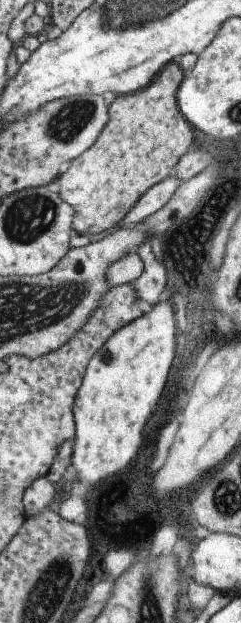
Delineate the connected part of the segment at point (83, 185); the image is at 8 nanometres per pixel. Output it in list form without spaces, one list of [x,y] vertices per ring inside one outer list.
[[[173,61],[141,91],[115,97],[109,105],[109,121],[97,141],[77,159],[67,163],[55,179],[53,189],[73,207],[73,233],[107,233],[107,229],[131,211],[147,189],[173,173],[179,159],[193,145],[193,127],[177,109],[177,91],[183,77],[183,69]]]

